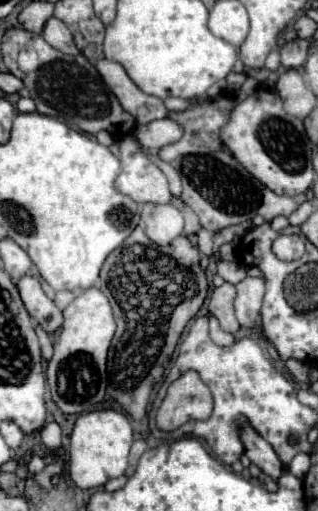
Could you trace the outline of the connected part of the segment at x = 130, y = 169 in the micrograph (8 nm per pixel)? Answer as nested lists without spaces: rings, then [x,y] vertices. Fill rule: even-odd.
[[[125,136],[119,140],[121,150],[121,174],[115,180],[119,192],[127,194],[135,202],[157,202],[167,204],[171,200],[171,192],[167,186],[165,174],[145,156],[139,144]]]

